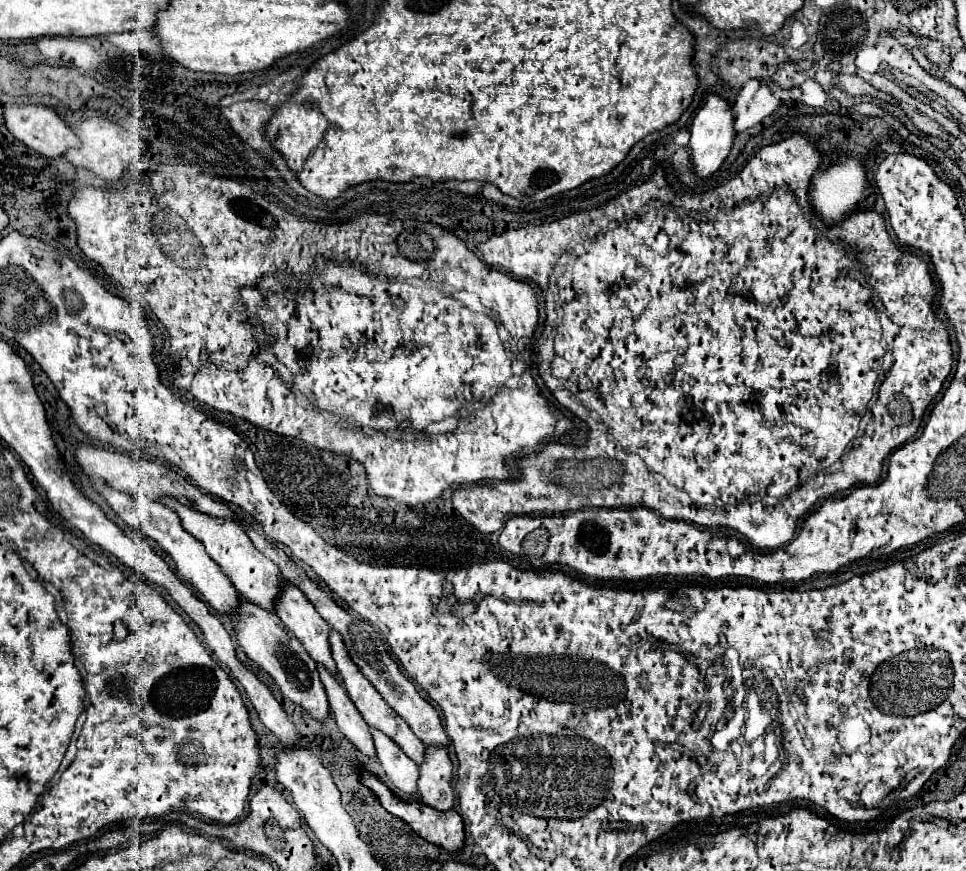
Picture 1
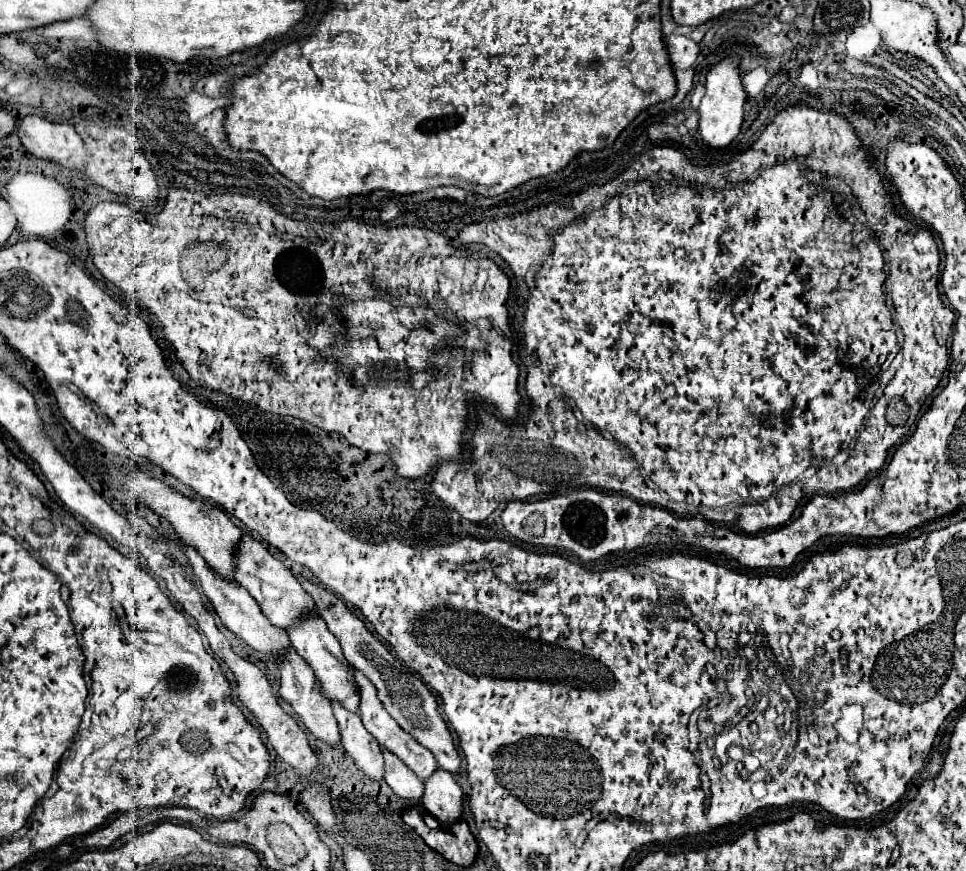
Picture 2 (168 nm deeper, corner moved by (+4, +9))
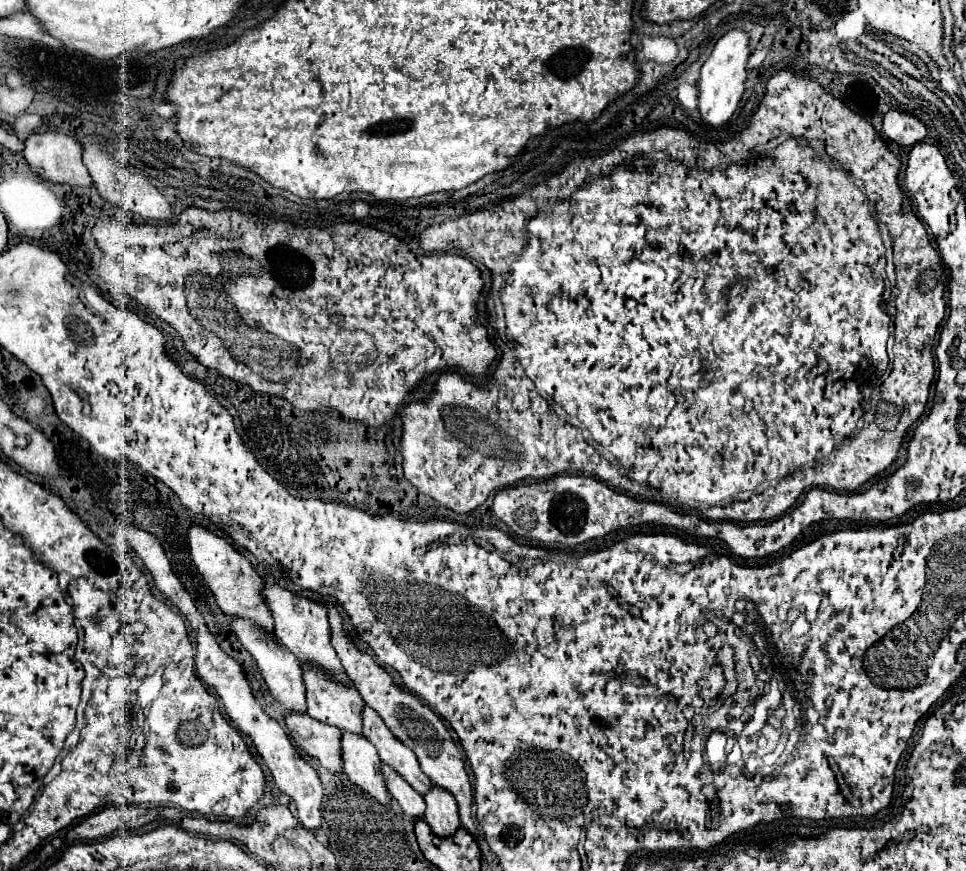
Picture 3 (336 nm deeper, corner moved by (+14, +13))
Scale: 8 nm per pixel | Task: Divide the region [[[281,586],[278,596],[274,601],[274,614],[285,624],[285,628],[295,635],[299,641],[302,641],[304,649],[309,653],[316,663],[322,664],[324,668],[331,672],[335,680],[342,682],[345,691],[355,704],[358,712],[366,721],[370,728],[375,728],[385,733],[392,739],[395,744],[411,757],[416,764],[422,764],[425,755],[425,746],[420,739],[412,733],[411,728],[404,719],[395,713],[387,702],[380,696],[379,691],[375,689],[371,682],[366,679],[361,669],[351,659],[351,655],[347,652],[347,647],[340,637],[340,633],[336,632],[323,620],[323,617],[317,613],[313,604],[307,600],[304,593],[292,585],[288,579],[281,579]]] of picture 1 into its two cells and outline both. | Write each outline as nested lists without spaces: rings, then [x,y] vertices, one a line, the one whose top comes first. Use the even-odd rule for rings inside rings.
[[[281,579],[281,586],[278,591],[278,596],[274,601],[274,614],[277,614],[279,619],[285,624],[285,628],[295,635],[299,641],[302,641],[304,649],[309,653],[311,658],[316,663],[322,664],[324,668],[331,672],[335,680],[342,682],[341,676],[338,674],[335,660],[332,659],[332,653],[330,653],[330,646],[328,641],[328,634],[330,626],[323,617],[317,613],[313,604],[307,600],[304,593],[296,588],[296,585],[292,585],[288,579]]]
[[[330,628],[328,641],[330,653],[332,653],[332,659],[335,660],[343,687],[367,725],[369,725],[370,728],[375,728],[385,733],[395,744],[403,749],[408,757],[411,757],[412,761],[415,761],[416,764],[422,764],[425,755],[424,743],[412,733],[406,721],[399,717],[399,714],[395,713],[395,711],[387,705],[387,702],[380,696],[379,691],[366,679],[361,669],[357,667],[357,664],[351,659],[351,655],[347,652],[347,647],[343,642],[343,638],[340,637],[340,633]]]

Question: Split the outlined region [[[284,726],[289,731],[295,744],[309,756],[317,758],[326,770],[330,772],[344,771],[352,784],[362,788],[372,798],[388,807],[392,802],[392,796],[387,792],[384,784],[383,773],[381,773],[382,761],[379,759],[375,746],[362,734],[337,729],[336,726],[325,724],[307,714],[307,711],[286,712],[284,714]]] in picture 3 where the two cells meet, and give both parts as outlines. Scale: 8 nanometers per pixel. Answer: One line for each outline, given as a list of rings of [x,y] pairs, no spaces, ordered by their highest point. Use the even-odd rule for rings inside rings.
[[[307,711],[286,712],[284,726],[305,754],[317,758],[330,772],[343,771],[340,729],[316,720]]]
[[[341,731],[342,766],[352,784],[388,807],[392,796],[387,792],[381,773],[382,761],[375,746],[362,734]]]

